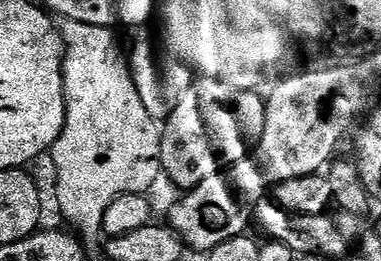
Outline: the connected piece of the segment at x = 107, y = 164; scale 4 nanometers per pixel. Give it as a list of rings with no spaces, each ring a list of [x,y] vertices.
[[[63,20],[60,32],[64,46],[62,82],[66,96],[66,122],[52,150],[54,177],[58,180],[58,209],[75,225],[73,228],[83,238],[101,238],[104,211],[108,211],[110,204],[120,195],[149,194],[158,177],[160,181],[163,176],[163,126],[152,115],[148,115],[148,107],[144,107],[140,91],[136,91],[136,83],[130,74],[130,62],[124,52],[124,45],[122,49],[113,28]]]

